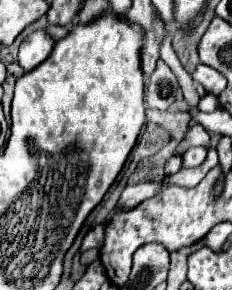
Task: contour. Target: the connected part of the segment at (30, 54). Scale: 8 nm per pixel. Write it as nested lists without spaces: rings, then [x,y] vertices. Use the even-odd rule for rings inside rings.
[[[46,29],[30,33],[20,45],[20,65],[24,71],[30,71],[32,67],[38,67],[42,61],[46,61],[54,49],[54,43],[56,41],[48,35]]]

